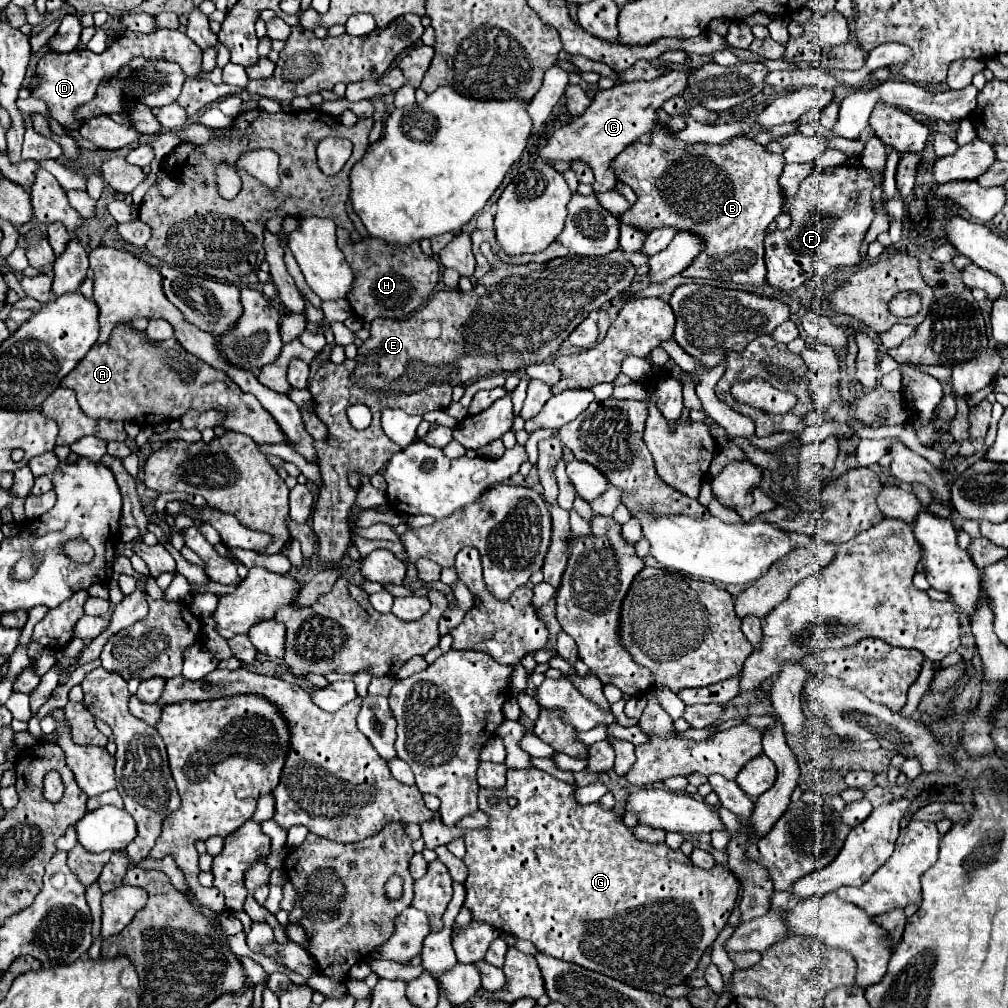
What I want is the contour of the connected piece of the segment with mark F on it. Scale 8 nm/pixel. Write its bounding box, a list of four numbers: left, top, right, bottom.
[766,165,882,291]

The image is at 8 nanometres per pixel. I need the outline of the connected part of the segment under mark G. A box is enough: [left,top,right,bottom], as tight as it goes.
[464,767,740,995]

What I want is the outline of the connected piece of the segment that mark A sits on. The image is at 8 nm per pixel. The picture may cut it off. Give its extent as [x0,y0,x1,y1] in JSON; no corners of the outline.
[62,323,284,443]

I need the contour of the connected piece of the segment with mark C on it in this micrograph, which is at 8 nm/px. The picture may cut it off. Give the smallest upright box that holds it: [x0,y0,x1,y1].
[540,69,692,193]

